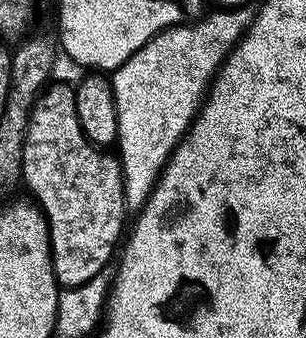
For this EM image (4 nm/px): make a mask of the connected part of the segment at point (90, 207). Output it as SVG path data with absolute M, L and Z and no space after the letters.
M48 83L32 108L24 140L21 180L24 185L27 183L27 188L31 191L30 199L38 204L47 218L55 281L59 283L60 289L64 289L89 282L89 278L108 267L106 264L110 260L112 263L125 236L129 209L123 193L123 175L118 155L102 147L95 147L87 140L82 132L81 122L78 121L74 87L70 83L55 83Z

